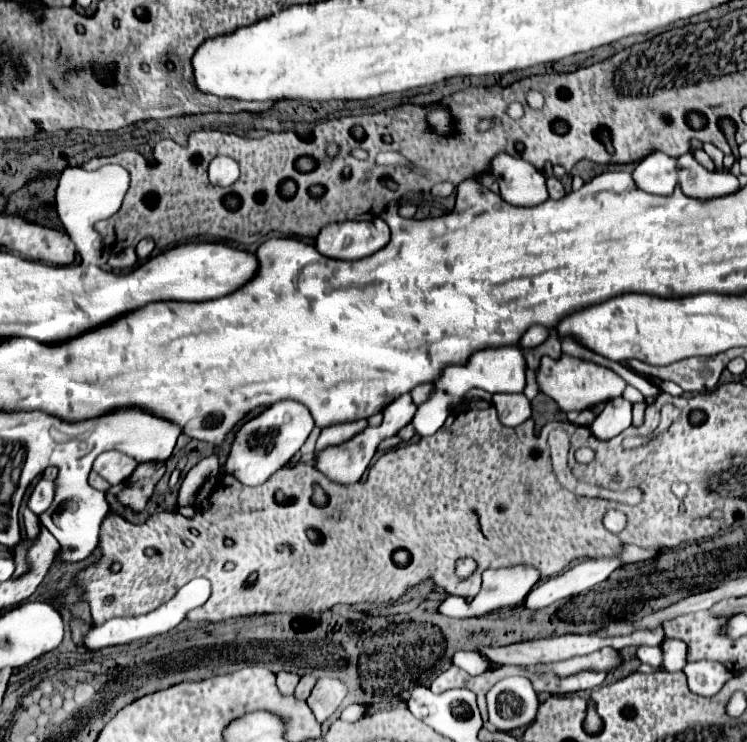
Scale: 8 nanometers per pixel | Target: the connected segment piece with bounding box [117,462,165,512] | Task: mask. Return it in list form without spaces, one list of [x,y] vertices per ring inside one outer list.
[[[157,462],[139,464],[135,472],[125,480],[127,486],[117,494],[117,500],[123,506],[131,508],[133,512],[143,512],[163,474],[165,474],[165,464],[157,464]]]

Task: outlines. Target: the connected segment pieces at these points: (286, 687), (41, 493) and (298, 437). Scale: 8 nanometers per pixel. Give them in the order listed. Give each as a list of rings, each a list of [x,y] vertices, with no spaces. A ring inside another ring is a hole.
[[[287,672],[277,674],[277,688],[283,696],[291,696],[297,682],[299,682],[299,676],[295,676],[295,674],[287,674]]]
[[[54,466],[48,467],[42,474],[41,479],[31,492],[29,498],[29,508],[33,514],[41,516],[45,510],[49,510],[49,506],[53,504],[55,498],[55,479],[58,469]]]
[[[281,400],[269,406],[265,412],[245,422],[231,444],[231,452],[225,462],[225,472],[235,476],[247,486],[261,486],[277,470],[281,470],[305,444],[307,436],[313,430],[313,416],[309,408],[297,400]]]

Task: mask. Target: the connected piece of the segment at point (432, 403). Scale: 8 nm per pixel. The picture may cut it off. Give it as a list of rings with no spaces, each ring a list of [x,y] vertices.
[[[535,324],[521,336],[517,346],[483,348],[483,350],[473,352],[465,364],[449,364],[449,366],[445,366],[441,376],[433,382],[433,392],[431,392],[429,400],[423,402],[415,412],[415,418],[413,418],[411,424],[415,426],[417,434],[419,436],[435,434],[445,424],[451,408],[455,408],[463,400],[463,396],[473,388],[481,388],[481,390],[485,390],[489,394],[495,394],[495,392],[523,392],[525,384],[527,384],[527,378],[525,378],[527,362],[525,362],[523,350],[525,348],[537,348],[547,338],[549,338],[549,330],[545,326]]]

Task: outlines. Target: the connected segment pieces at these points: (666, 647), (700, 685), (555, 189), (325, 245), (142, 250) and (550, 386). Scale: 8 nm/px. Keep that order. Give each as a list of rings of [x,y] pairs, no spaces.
[[[665,638],[663,640],[663,670],[667,672],[677,672],[681,670],[687,662],[685,662],[685,654],[687,654],[687,648],[683,642],[679,640],[669,640]]]
[[[709,660],[691,662],[683,668],[683,672],[689,680],[691,692],[699,696],[717,694],[723,688],[723,684],[731,678],[731,672],[725,670],[725,666],[721,666],[719,662],[709,662]]]
[[[555,176],[547,178],[547,188],[549,188],[549,198],[553,198],[553,200],[559,200],[561,196],[565,196],[565,188],[559,182],[559,178],[555,178]]]
[[[365,220],[365,222],[335,222],[321,228],[315,238],[315,248],[329,256],[341,260],[361,260],[389,244],[391,230],[381,220]]]
[[[143,238],[143,240],[137,244],[137,256],[139,256],[141,260],[145,260],[145,258],[151,256],[153,248],[155,248],[155,240],[153,240],[153,238]]]
[[[565,354],[561,356],[559,362],[551,360],[549,356],[543,356],[541,368],[537,372],[537,382],[539,382],[541,392],[547,394],[549,398],[553,398],[559,404],[559,408],[565,412],[585,410],[599,402],[613,400],[613,398],[621,396],[627,386],[625,380],[619,378],[615,372],[595,366],[595,364],[589,364],[589,362],[583,362],[583,360],[577,360],[577,358],[571,358],[571,356],[565,356]]]

